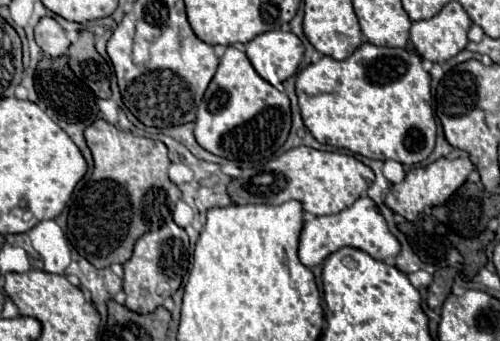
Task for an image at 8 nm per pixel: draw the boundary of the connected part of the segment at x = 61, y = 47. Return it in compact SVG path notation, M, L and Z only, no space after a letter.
M43 17L37 23L35 41L45 51L45 55L51 55L51 57L61 57L69 49L69 41L65 37L65 31L53 17Z

